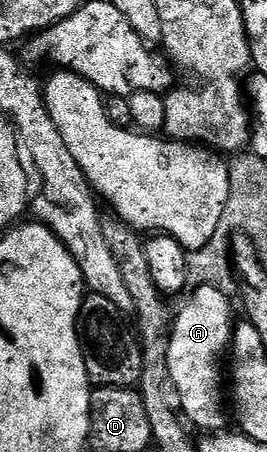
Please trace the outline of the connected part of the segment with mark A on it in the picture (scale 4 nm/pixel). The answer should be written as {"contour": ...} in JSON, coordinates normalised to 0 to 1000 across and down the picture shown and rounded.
{"contour":[[[794,633],[727,637],[708,655],[712,666],[670,690],[663,684],[644,708],[629,819],[637,841],[659,845],[659,863],[674,863],[674,889],[693,927],[730,949],[734,945],[760,947],[760,958],[801,960],[843,949],[831,945],[846,938],[846,920],[854,929],[850,905],[846,912],[831,905],[839,814],[835,808],[831,814],[816,808],[816,788],[850,785],[869,759],[884,701],[861,684],[865,657]]]}

